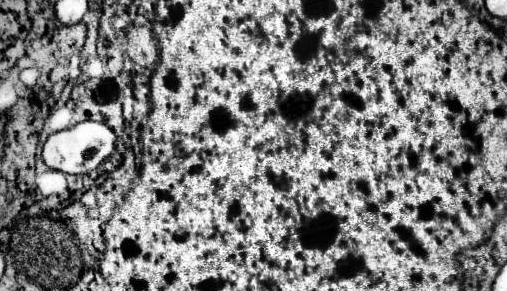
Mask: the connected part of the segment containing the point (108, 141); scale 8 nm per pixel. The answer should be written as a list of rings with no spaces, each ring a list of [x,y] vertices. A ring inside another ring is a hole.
[[[85,120],[81,124],[71,126],[69,130],[55,132],[43,144],[43,160],[49,168],[61,170],[67,174],[87,174],[95,170],[101,162],[109,160],[117,152],[117,134],[103,122]]]

